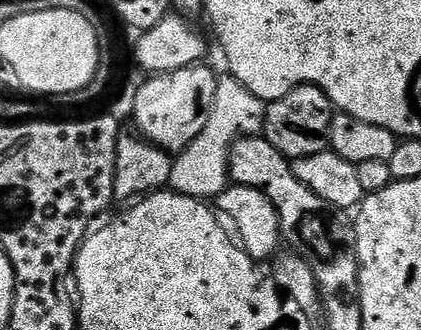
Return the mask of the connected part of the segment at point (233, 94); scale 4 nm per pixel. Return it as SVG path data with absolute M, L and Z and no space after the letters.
M225 74L217 81L215 106L207 126L182 152L176 153L168 187L174 192L196 200L212 201L230 187L229 155L231 146L242 136L256 136L264 129L266 101L255 98L247 86L243 86L232 74Z

